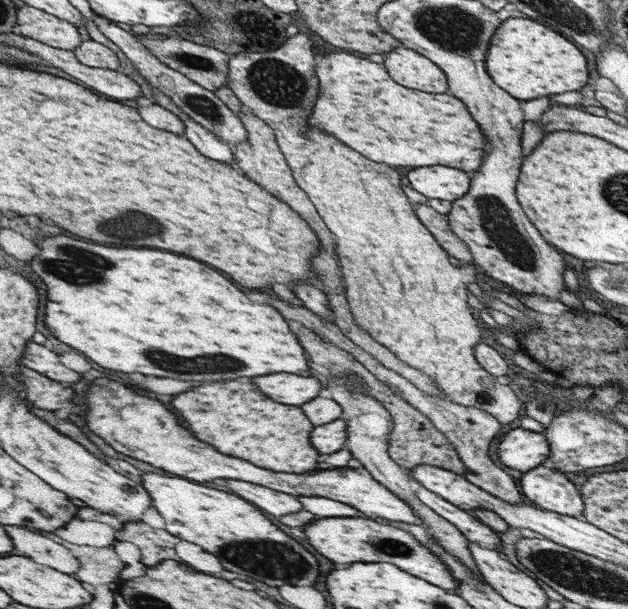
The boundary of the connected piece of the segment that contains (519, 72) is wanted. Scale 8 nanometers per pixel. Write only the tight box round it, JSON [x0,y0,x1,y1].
[487,18,589,100]

